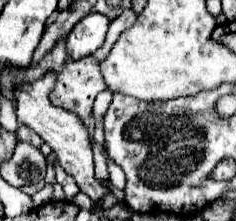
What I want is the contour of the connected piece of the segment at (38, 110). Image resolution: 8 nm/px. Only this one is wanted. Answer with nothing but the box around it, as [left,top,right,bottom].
[16,74,108,202]

